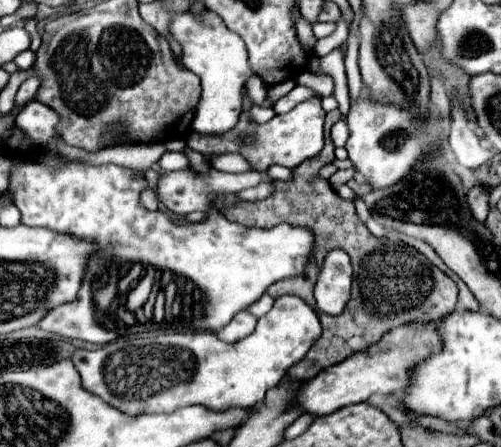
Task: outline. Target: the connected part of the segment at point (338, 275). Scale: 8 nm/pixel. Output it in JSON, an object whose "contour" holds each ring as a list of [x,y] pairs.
{"contour":[[[334,249],[326,255],[320,277],[316,281],[314,297],[318,309],[328,315],[338,315],[350,301],[350,289],[352,289],[350,257],[344,251]]]}

